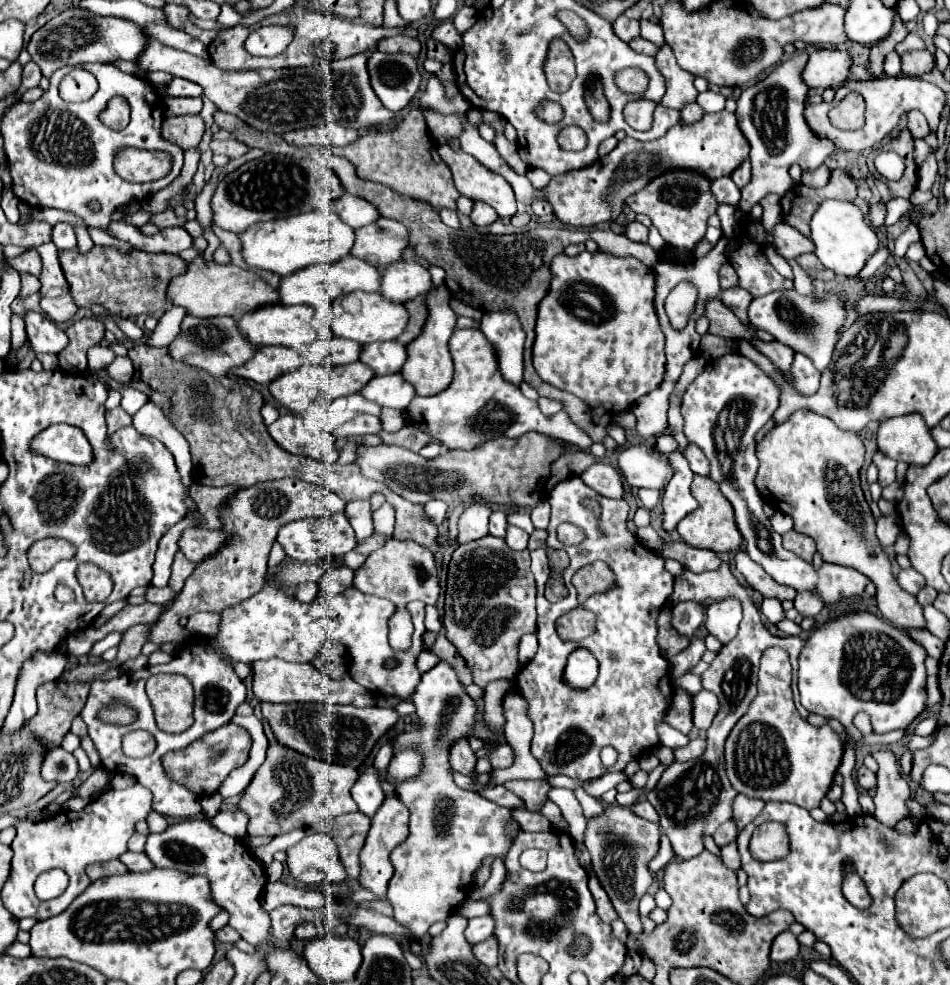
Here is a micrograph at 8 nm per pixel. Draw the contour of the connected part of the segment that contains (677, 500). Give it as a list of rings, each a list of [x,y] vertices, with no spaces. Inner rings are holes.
[[[669,426],[665,428],[665,434],[671,434],[678,443],[677,450],[669,456],[675,468],[675,476],[663,494],[663,530],[671,534],[677,528],[679,520],[697,508],[697,500],[689,492],[693,472],[683,456],[689,442],[683,432],[672,432]]]

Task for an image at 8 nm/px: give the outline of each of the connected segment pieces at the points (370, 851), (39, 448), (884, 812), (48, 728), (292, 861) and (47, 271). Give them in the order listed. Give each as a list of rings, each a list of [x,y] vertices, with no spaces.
[[[387,796],[385,802],[381,804],[379,812],[373,816],[371,830],[369,830],[365,846],[361,850],[361,876],[359,876],[359,882],[363,884],[363,888],[367,888],[367,890],[371,890],[379,896],[383,896],[387,892],[387,884],[393,876],[389,854],[393,852],[395,846],[399,846],[407,838],[407,832],[409,832],[407,824],[409,824],[409,810],[395,796]]]
[[[67,424],[49,426],[39,436],[35,436],[30,446],[37,454],[49,456],[65,464],[87,466],[93,460],[91,444],[83,430],[79,430],[77,426]]]
[[[889,750],[873,752],[879,762],[877,792],[875,792],[875,818],[887,826],[895,826],[909,816],[905,800],[911,796],[907,780],[899,772],[899,760]]]
[[[63,678],[47,682],[37,690],[37,716],[23,724],[27,732],[35,732],[39,740],[61,744],[71,728],[71,720],[83,710],[91,682],[67,682]]]
[[[315,832],[287,850],[291,876],[303,884],[329,884],[347,878],[335,840],[329,834]]]
[[[49,242],[39,246],[37,252],[45,260],[43,272],[39,276],[41,290],[43,290],[41,308],[55,322],[71,322],[77,312],[77,304],[69,294],[69,284],[59,264],[59,250],[55,248],[55,244]]]

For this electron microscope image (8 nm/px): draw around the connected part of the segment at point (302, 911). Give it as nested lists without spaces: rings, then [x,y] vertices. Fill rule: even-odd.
[[[279,906],[275,908],[269,916],[271,916],[271,938],[275,946],[281,948],[289,948],[289,940],[295,932],[295,928],[303,922],[315,922],[315,918],[321,918],[321,910],[307,910],[307,908],[299,908],[299,906]]]

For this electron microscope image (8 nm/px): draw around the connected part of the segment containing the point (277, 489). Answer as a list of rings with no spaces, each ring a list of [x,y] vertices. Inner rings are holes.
[[[281,478],[243,488],[229,500],[225,510],[223,530],[231,532],[231,542],[215,556],[197,564],[193,574],[185,580],[181,594],[171,606],[175,612],[179,612],[179,616],[193,616],[197,612],[221,612],[223,608],[241,604],[259,592],[259,588],[265,584],[267,558],[277,530],[291,520],[333,516],[337,512],[343,512],[345,500],[339,500],[335,494],[327,492],[327,488],[307,484],[299,478]]]

